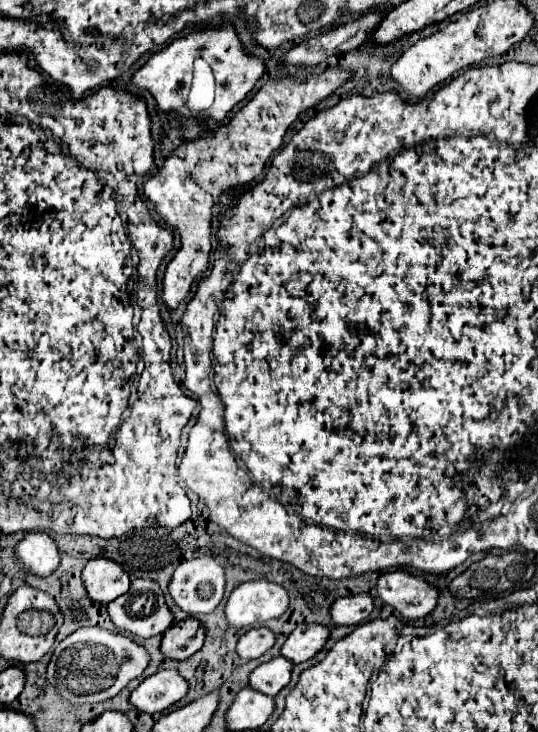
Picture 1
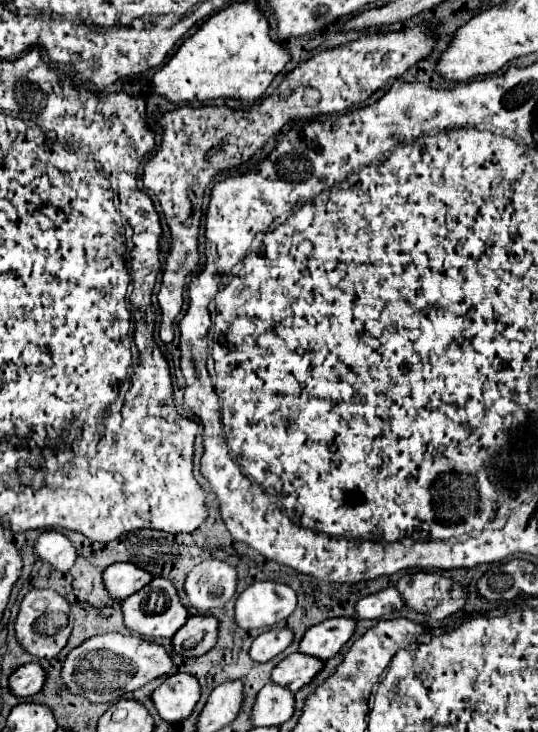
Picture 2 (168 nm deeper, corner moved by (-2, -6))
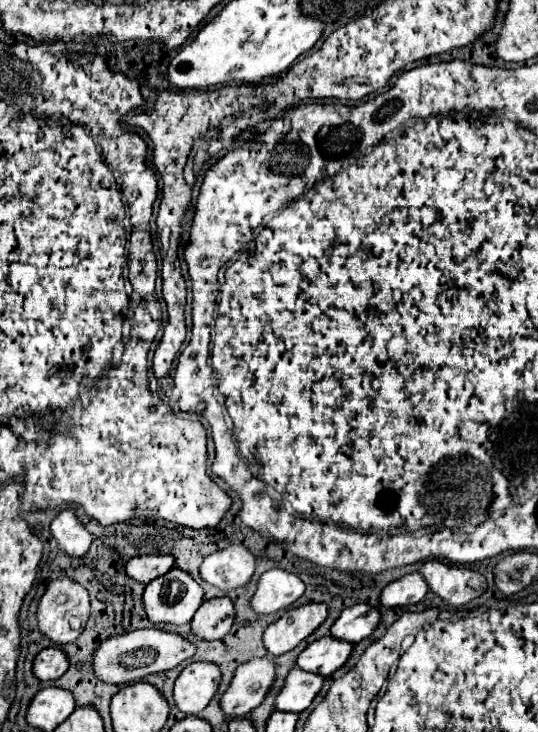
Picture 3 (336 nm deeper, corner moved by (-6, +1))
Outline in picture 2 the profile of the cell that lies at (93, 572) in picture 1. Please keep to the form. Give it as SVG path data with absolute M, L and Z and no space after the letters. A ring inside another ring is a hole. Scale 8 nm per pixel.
M130 562L112 564L104 570L104 586L112 594L112 598L120 598L120 600L142 590L150 580L152 580L150 572L138 568Z

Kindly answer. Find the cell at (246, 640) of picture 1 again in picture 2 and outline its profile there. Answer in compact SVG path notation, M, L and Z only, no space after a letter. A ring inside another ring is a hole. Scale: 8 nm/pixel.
M274 628L260 634L250 648L250 658L256 662L268 662L280 652L284 652L294 640L294 632L290 628Z

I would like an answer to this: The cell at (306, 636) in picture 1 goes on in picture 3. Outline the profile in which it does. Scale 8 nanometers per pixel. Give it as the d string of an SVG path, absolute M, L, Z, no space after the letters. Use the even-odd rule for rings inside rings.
M360 603L354 607L348 607L340 613L340 617L334 621L330 627L330 637L348 641L348 643L358 643L364 637L372 635L376 625L380 623L380 613L378 609Z

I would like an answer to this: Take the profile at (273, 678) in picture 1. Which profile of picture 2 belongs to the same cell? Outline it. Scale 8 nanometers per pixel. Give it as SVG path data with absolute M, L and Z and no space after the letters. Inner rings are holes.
M296 652L284 658L274 670L272 670L272 682L290 688L292 692L298 692L302 686L310 684L310 680L324 668L324 662L320 658Z

